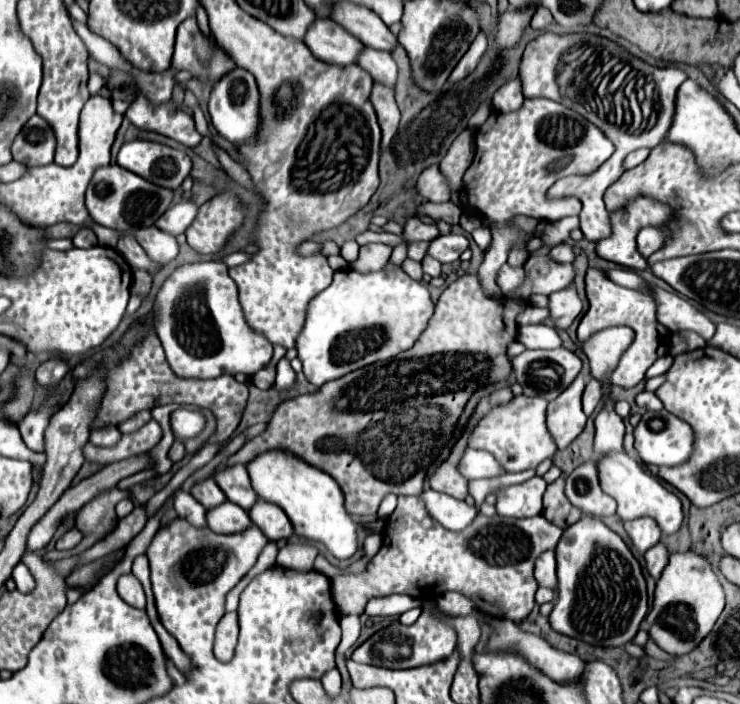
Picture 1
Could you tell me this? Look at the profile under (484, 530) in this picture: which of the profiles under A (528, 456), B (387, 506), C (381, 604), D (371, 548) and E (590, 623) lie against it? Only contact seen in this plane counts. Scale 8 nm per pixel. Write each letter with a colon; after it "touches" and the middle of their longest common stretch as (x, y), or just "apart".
A: apart
B: touches (394, 509)
C: touches (393, 594)
D: touches (379, 548)
E: touches (559, 539)

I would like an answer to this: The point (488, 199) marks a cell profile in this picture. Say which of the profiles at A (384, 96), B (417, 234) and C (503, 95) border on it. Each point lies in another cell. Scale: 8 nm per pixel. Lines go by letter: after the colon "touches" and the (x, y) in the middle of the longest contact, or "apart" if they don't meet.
A: apart
B: apart
C: touches (510, 111)

